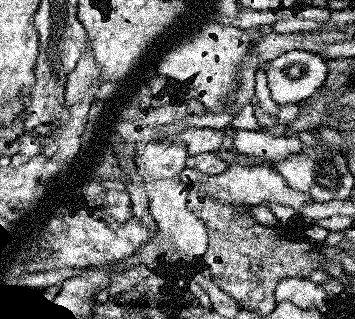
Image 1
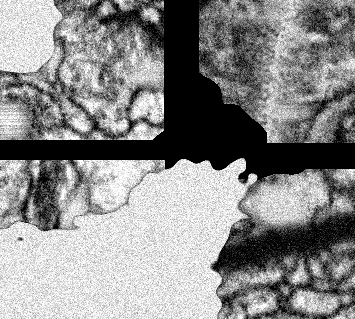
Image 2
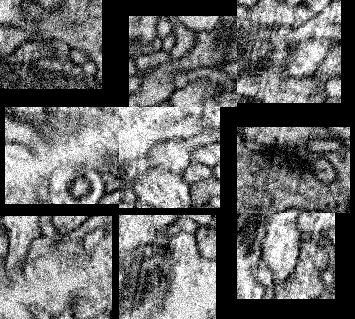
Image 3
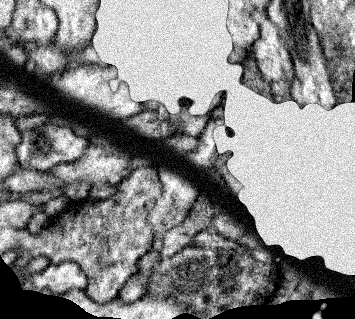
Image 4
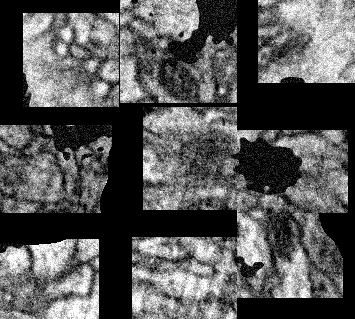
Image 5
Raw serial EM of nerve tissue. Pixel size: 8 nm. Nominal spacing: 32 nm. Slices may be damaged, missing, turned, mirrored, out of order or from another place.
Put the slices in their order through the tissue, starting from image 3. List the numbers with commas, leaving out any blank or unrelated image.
3, 5, 4, 2, 1

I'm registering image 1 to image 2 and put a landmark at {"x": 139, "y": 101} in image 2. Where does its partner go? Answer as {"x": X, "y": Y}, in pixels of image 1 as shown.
{"x": 285, "y": 286}

